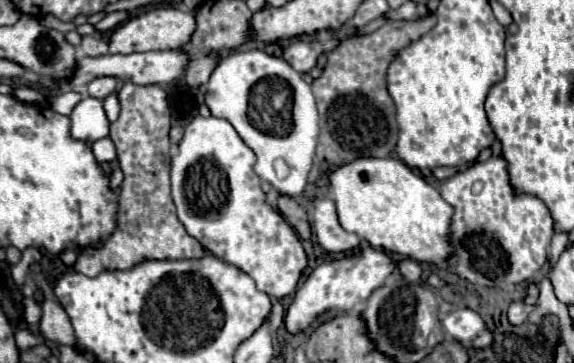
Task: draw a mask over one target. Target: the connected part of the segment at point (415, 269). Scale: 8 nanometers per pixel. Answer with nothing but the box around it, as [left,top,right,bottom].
[397,259,423,281]

